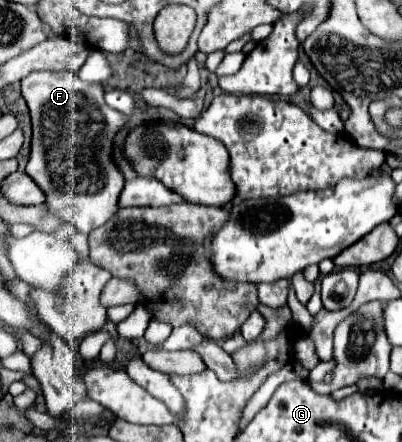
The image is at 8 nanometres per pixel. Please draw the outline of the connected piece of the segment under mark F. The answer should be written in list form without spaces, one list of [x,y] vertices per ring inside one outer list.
[[[31,72],[21,80],[21,92],[27,100],[33,122],[31,158],[25,172],[45,192],[45,204],[55,218],[75,226],[83,234],[89,234],[93,228],[105,224],[113,212],[117,212],[117,194],[121,192],[121,184],[125,180],[111,160],[111,144],[117,130],[127,122],[127,116],[105,104],[105,90],[101,84],[83,82],[75,72]]]

